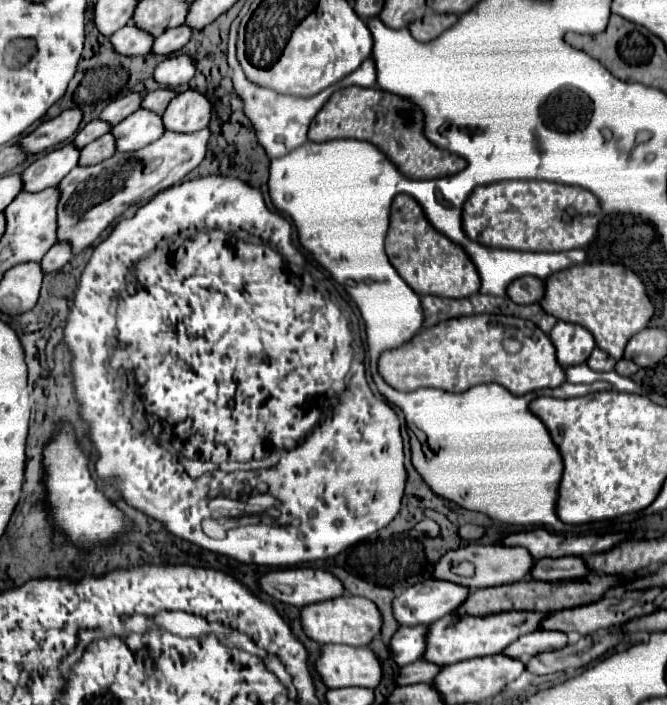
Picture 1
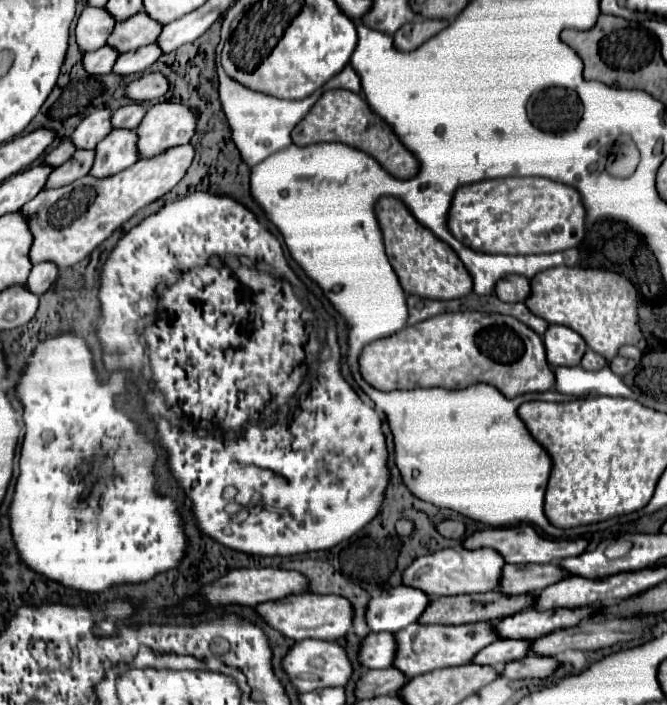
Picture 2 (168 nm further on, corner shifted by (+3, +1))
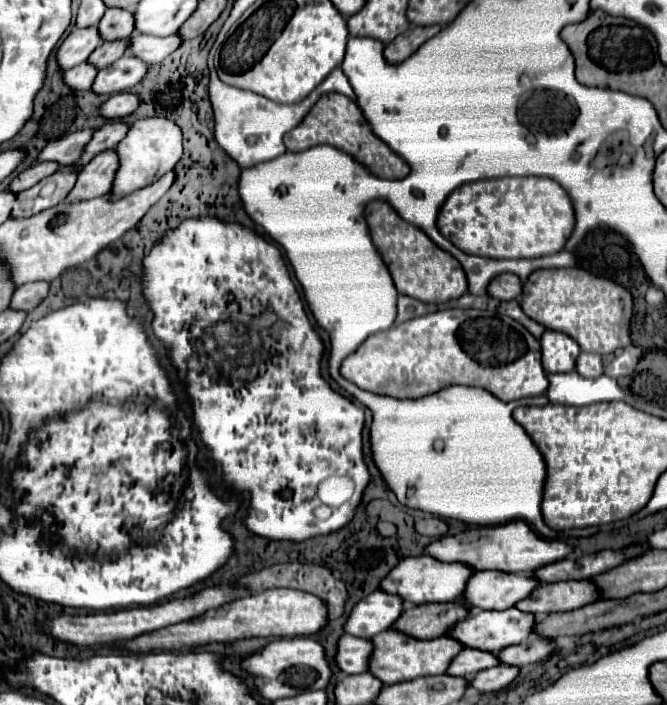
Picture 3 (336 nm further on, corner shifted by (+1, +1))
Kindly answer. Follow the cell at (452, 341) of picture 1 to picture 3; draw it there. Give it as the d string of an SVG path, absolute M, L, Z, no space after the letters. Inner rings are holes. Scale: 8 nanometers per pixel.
M446 309L424 317L404 321L388 331L370 335L348 359L342 363L342 375L356 383L360 389L378 395L390 395L398 399L418 399L450 385L474 385L490 391L502 401L514 401L522 397L542 395L548 389L548 377L542 367L540 341L532 333L510 317L502 317L492 311L462 311Z

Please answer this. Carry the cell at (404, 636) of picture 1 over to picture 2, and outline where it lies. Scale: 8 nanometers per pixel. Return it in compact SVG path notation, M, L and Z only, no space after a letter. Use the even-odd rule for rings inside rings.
M370 633L360 643L358 663L366 669L392 667L396 653L396 641L392 633Z

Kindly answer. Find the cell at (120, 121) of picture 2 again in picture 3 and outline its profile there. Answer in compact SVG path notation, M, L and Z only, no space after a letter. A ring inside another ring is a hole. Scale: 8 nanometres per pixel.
M116 119L116 121L108 121L106 125L102 125L102 127L94 133L94 137L92 137L92 141L88 143L82 159L80 159L76 165L86 165L86 163L92 159L92 155L98 155L98 153L104 151L104 149L114 149L114 147L126 137L128 129L130 129L130 127L128 127L124 121L118 121L118 119Z

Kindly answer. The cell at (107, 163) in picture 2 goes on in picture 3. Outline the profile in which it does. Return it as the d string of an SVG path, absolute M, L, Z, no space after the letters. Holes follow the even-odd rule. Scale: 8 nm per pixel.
M106 149L106 151L98 153L82 169L74 189L70 191L70 195L66 199L68 201L94 199L94 197L100 197L100 195L108 193L112 189L118 167L120 167L120 157L118 157L116 149Z

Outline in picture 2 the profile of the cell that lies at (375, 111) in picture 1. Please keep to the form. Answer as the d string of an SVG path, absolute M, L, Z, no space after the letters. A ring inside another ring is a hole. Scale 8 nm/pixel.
M326 91L292 131L292 143L298 147L324 141L338 141L372 155L372 159L376 159L392 177L410 179L418 173L418 161L414 159L414 155L400 143L392 129L368 107L368 103L352 91Z

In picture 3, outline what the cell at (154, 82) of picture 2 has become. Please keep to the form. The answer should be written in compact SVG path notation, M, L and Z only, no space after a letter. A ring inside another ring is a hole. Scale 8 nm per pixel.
M116 93L102 105L100 115L108 117L108 119L122 119L122 117L130 115L132 111L136 111L140 101L142 99L138 93Z

